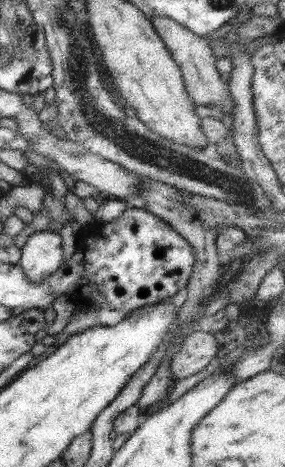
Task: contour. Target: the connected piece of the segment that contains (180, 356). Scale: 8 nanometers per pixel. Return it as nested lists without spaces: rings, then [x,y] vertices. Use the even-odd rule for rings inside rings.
[[[197,330],[184,337],[181,347],[170,359],[169,369],[174,380],[187,378],[204,370],[218,351],[220,337]]]

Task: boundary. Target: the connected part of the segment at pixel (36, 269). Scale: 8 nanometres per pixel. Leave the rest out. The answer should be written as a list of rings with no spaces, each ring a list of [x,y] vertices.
[[[34,232],[27,237],[20,250],[19,268],[33,284],[39,284],[51,272],[55,272],[63,260],[58,232]]]

